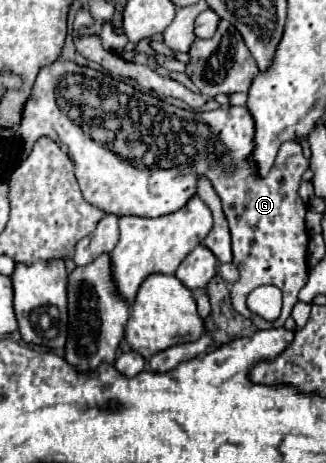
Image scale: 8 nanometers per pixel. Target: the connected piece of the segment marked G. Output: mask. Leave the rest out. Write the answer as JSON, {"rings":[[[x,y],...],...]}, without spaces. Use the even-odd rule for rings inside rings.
{"rings":[[[56,60],[54,64],[40,70],[30,100],[24,106],[22,122],[16,132],[16,142],[22,146],[22,158],[30,152],[32,144],[42,136],[50,136],[70,154],[76,178],[84,198],[116,216],[164,216],[172,214],[196,194],[198,178],[208,178],[214,186],[216,194],[222,200],[224,216],[230,224],[232,234],[232,254],[234,264],[240,270],[240,280],[230,286],[232,306],[246,318],[254,322],[256,328],[266,330],[274,326],[282,326],[290,316],[292,306],[298,302],[298,292],[308,280],[308,264],[306,264],[306,248],[308,248],[308,232],[306,232],[306,212],[308,204],[298,196],[300,188],[300,172],[304,172],[310,162],[304,156],[304,150],[298,142],[284,142],[278,150],[276,162],[268,176],[260,178],[254,174],[256,164],[252,162],[254,150],[254,122],[252,114],[248,114],[246,106],[226,106],[206,112],[184,110],[172,104],[162,102],[156,96],[144,94],[124,82],[112,80],[108,74],[98,70],[78,66],[74,62]],[[262,284],[274,284],[284,294],[284,306],[278,320],[268,322],[256,314],[252,314],[246,306],[248,294]]]}

